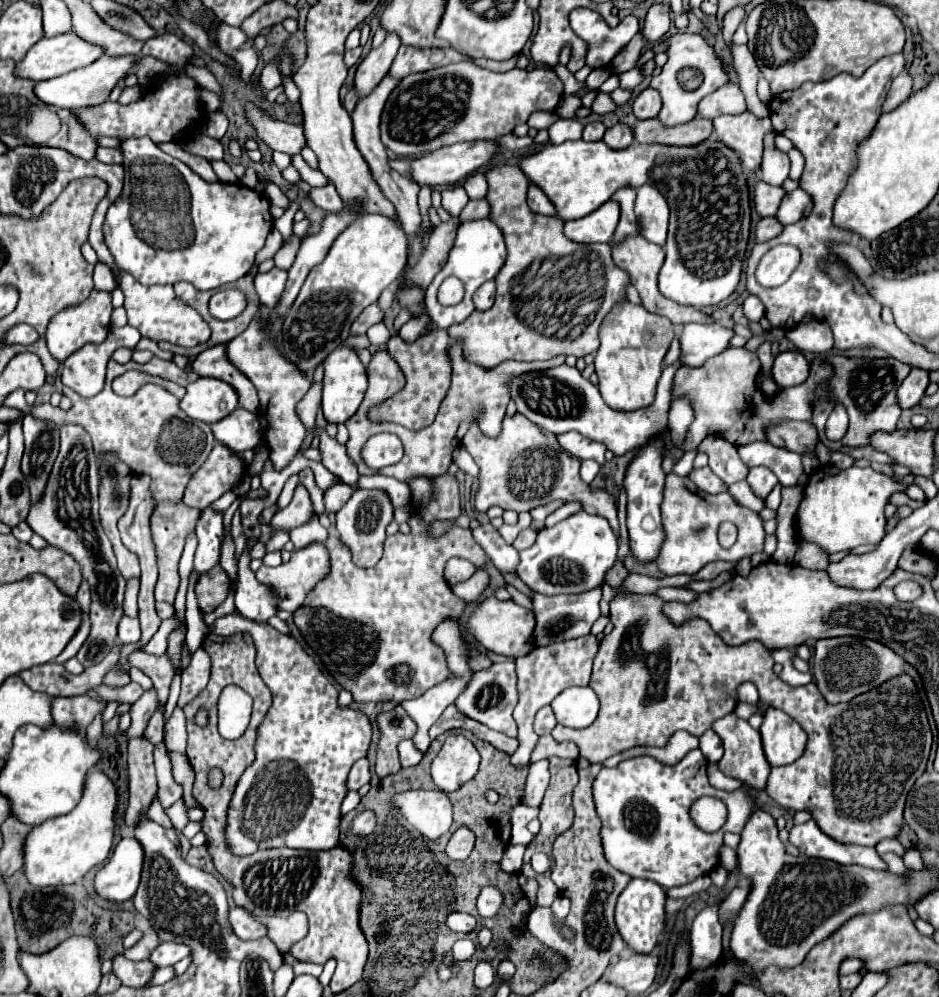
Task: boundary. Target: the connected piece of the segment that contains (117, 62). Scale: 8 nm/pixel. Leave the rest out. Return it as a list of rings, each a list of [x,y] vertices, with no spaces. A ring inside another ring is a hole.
[[[103,55],[97,61],[93,61],[87,67],[81,69],[73,69],[65,75],[47,79],[47,81],[37,81],[33,87],[33,93],[47,105],[55,105],[61,109],[81,109],[81,107],[93,107],[93,105],[101,105],[107,101],[111,89],[117,85],[117,81],[121,81],[127,73],[133,71],[133,65],[139,57],[109,57]]]

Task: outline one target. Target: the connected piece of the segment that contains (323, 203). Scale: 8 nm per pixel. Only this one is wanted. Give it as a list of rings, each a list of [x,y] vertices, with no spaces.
[[[327,185],[321,189],[311,189],[309,197],[315,201],[315,205],[319,205],[325,211],[341,213],[341,209],[343,209],[343,201],[337,197],[337,191],[333,189],[333,185]]]

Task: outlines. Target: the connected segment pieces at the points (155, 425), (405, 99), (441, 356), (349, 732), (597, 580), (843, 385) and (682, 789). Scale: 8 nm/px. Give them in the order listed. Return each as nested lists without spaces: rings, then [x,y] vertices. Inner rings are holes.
[[[153,357],[145,365],[139,365],[133,361],[121,365],[121,363],[109,361],[105,387],[95,397],[81,397],[79,393],[73,393],[73,389],[63,387],[63,395],[67,395],[73,401],[71,411],[61,411],[59,407],[55,409],[49,403],[29,407],[23,397],[25,391],[22,389],[9,393],[3,401],[3,407],[15,407],[24,413],[33,413],[35,417],[41,417],[47,421],[57,421],[57,425],[63,425],[65,421],[77,421],[77,425],[83,425],[85,431],[91,435],[97,455],[117,453],[125,463],[131,465],[131,469],[135,473],[151,475],[155,503],[165,501],[165,499],[179,501],[183,497],[189,477],[193,477],[193,473],[199,469],[199,465],[211,453],[211,449],[215,445],[215,437],[213,437],[209,425],[197,423],[197,421],[187,421],[179,409],[177,397],[153,383],[143,385],[133,397],[115,395],[111,389],[111,381],[129,369],[137,369],[137,371],[154,377],[159,376],[183,387],[199,378],[199,375],[192,369],[179,368],[173,361],[162,360],[159,357]]]
[[[473,61],[449,63],[445,67],[429,69],[425,73],[411,73],[405,77],[405,81],[399,83],[397,89],[393,89],[381,117],[381,141],[397,155],[419,155],[461,141],[493,141],[505,133],[511,133],[515,125],[527,123],[531,113],[557,109],[561,95],[563,83],[549,67],[493,73],[475,65]]]
[[[433,329],[429,335],[421,335],[413,345],[405,343],[399,335],[393,335],[387,343],[387,351],[391,359],[397,361],[399,369],[405,375],[405,387],[387,399],[383,405],[373,409],[373,417],[377,419],[393,419],[395,423],[417,431],[429,427],[437,415],[441,401],[445,399],[451,383],[451,361],[449,361],[451,341],[445,337],[443,329]]]
[[[231,613],[215,619],[209,627],[215,635],[235,635],[237,631],[249,631],[257,649],[257,669],[263,675],[265,685],[273,693],[273,705],[265,715],[265,721],[257,727],[255,739],[255,761],[245,769],[233,797],[229,801],[225,841],[233,855],[247,857],[259,849],[291,847],[309,851],[327,851],[339,843],[339,823],[341,823],[341,803],[347,795],[347,775],[353,763],[367,755],[371,745],[371,721],[365,713],[339,707],[337,687],[324,671],[301,647],[299,641],[287,637],[273,629],[269,623],[257,623]]]
[[[579,511],[555,527],[543,527],[537,533],[537,541],[519,553],[517,573],[541,595],[585,593],[605,583],[607,571],[617,561],[617,549],[619,541],[609,521],[605,517]]]
[[[829,357],[827,361],[835,367],[835,375],[833,379],[827,381],[827,385],[823,385],[821,393],[831,389],[837,401],[845,405],[849,413],[849,431],[841,441],[829,441],[825,437],[825,421],[829,413],[833,411],[833,403],[827,403],[825,399],[821,399],[817,401],[813,409],[813,419],[811,419],[811,423],[819,431],[821,443],[829,451],[837,451],[841,447],[869,447],[869,437],[873,433],[877,431],[893,433],[897,429],[897,419],[901,415],[901,409],[897,409],[897,403],[895,403],[895,395],[897,395],[901,381],[909,375],[911,367],[901,365],[901,361],[893,361],[893,359],[871,361],[871,359],[859,359],[859,357]]]
[[[699,749],[689,751],[679,763],[675,765],[663,765],[653,757],[633,757],[627,761],[621,761],[613,769],[601,769],[597,779],[593,781],[593,801],[595,801],[595,811],[597,817],[601,819],[601,843],[603,843],[603,853],[609,865],[619,869],[621,873],[627,873],[629,877],[641,877],[641,879],[651,879],[659,883],[663,889],[677,887],[691,883],[699,875],[709,873],[715,863],[717,863],[717,851],[723,843],[723,833],[731,832],[740,834],[747,820],[753,813],[753,799],[749,797],[747,789],[737,789],[737,791],[719,791],[709,785],[707,779],[707,763],[705,757]],[[699,797],[717,797],[727,806],[727,822],[723,829],[715,833],[703,833],[695,821],[689,815],[691,805]]]

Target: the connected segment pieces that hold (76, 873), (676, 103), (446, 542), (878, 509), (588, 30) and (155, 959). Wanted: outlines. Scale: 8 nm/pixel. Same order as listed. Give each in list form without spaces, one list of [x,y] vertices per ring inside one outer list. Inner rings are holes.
[[[99,769],[89,771],[77,807],[67,815],[55,817],[53,821],[45,821],[45,825],[33,827],[27,833],[23,841],[23,869],[27,881],[33,887],[71,885],[81,881],[89,869],[101,865],[107,859],[113,843],[115,805],[117,791],[111,779]]]
[[[677,33],[669,39],[669,61],[665,63],[663,71],[651,79],[651,87],[661,93],[663,109],[659,113],[659,121],[665,127],[675,127],[685,121],[691,121],[697,111],[697,103],[725,85],[727,75],[721,69],[721,61],[717,61],[713,47],[699,35],[691,33]]]
[[[443,473],[431,479],[433,497],[427,505],[413,509],[413,527],[409,535],[393,535],[385,541],[385,551],[381,561],[371,569],[361,569],[353,565],[351,553],[341,545],[337,535],[331,535],[325,541],[331,557],[331,575],[321,581],[313,593],[309,593],[309,601],[293,615],[295,625],[301,629],[305,641],[313,647],[313,651],[321,657],[327,671],[333,679],[347,691],[353,693],[355,701],[361,703],[403,703],[407,699],[415,699],[423,695],[427,689],[443,683],[449,677],[445,651],[431,641],[431,635],[437,623],[449,619],[459,621],[465,609],[465,601],[455,597],[451,587],[443,577],[443,569],[451,557],[469,559],[475,567],[483,569],[487,563],[485,551],[475,543],[471,529],[461,529],[457,525],[449,527],[441,537],[427,535],[427,529],[433,521],[453,521],[461,515],[461,499],[459,499],[459,483],[451,473]]]
[[[849,467],[841,473],[823,475],[819,481],[809,481],[797,509],[799,537],[815,543],[825,553],[847,551],[859,543],[879,543],[885,537],[887,525],[885,505],[893,493],[903,493],[905,489],[907,485],[877,473],[871,467]],[[827,493],[835,493],[835,497]]]
[[[573,9],[571,29],[587,43],[587,65],[609,67],[613,57],[639,33],[635,15],[627,15],[615,29],[601,21],[601,15],[593,9]]]
[[[161,943],[151,955],[149,961],[155,967],[171,967],[177,961],[181,961],[183,957],[189,955],[189,947],[183,943]]]

